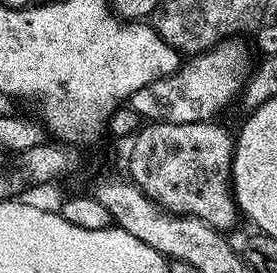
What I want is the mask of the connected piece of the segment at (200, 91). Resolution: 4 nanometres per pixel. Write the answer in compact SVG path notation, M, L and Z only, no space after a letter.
M225 38L205 52L189 55L174 74L142 86L132 95L130 105L145 121L157 124L202 124L219 117L223 108L237 103L248 82L248 48L241 40Z

